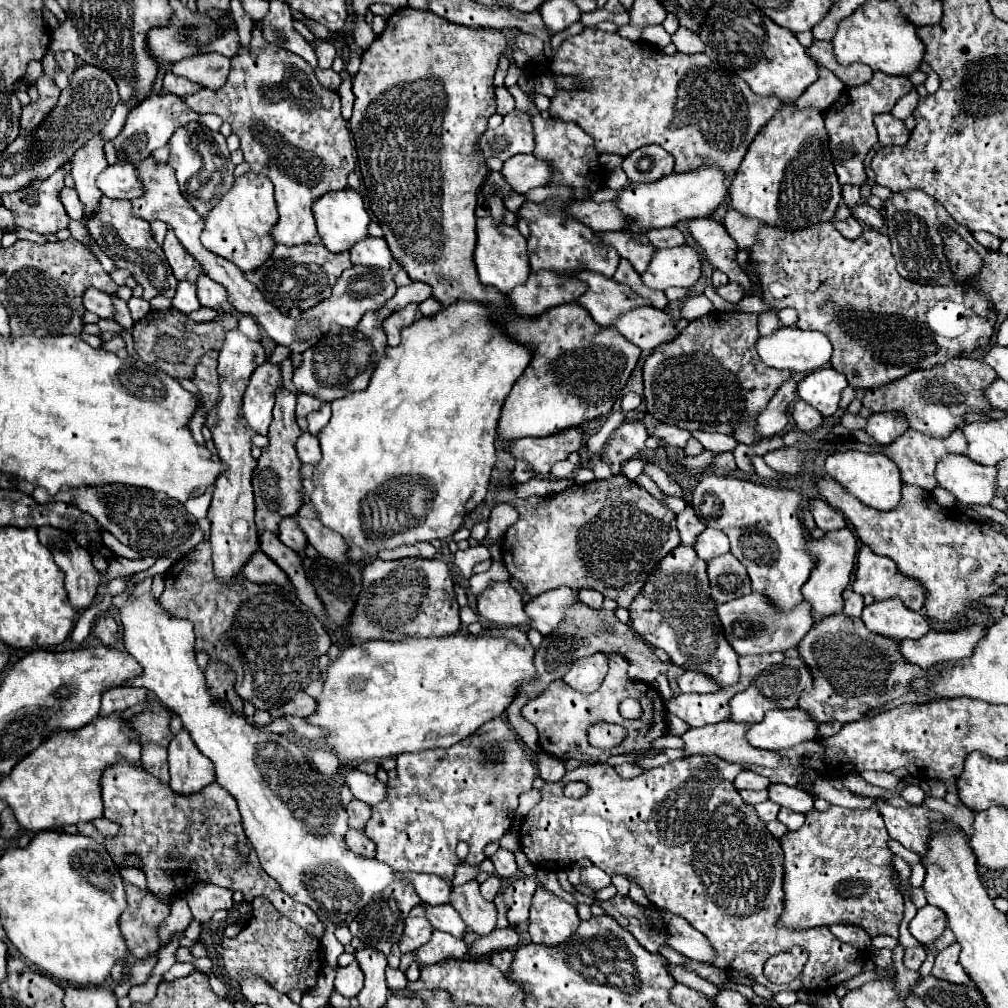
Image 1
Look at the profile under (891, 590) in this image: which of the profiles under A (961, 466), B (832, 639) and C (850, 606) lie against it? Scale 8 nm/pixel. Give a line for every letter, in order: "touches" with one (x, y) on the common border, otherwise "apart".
A: apart
B: apart
C: touches (857, 592)

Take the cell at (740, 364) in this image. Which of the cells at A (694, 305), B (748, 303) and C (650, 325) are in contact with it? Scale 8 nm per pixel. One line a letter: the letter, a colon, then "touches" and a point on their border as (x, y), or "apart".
A: touches (702, 316)
B: touches (747, 312)
C: touches (664, 342)

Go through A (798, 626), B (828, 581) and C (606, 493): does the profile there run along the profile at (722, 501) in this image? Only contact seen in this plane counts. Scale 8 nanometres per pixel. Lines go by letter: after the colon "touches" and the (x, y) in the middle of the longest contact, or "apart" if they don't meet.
A: touches (774, 604)
B: touches (810, 570)
C: apart

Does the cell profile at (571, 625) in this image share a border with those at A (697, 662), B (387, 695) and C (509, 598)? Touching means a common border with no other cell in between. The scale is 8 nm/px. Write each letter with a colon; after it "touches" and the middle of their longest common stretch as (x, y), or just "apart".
A: touches (641, 637)
B: touches (526, 682)
C: apart

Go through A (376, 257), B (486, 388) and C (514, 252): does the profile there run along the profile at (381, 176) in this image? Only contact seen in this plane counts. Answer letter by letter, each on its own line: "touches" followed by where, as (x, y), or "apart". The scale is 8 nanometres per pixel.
A: touches (388, 247)
B: touches (480, 303)
C: touches (475, 267)

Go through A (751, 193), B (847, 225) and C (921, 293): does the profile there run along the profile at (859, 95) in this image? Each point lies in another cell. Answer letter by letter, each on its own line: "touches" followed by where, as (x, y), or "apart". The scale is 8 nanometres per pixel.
A: touches (830, 150)
B: apart
C: apart

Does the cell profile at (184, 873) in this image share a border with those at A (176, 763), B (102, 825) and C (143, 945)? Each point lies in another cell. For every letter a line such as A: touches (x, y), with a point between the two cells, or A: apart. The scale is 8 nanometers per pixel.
A: touches (191, 793)
B: touches (113, 822)
C: touches (156, 896)

